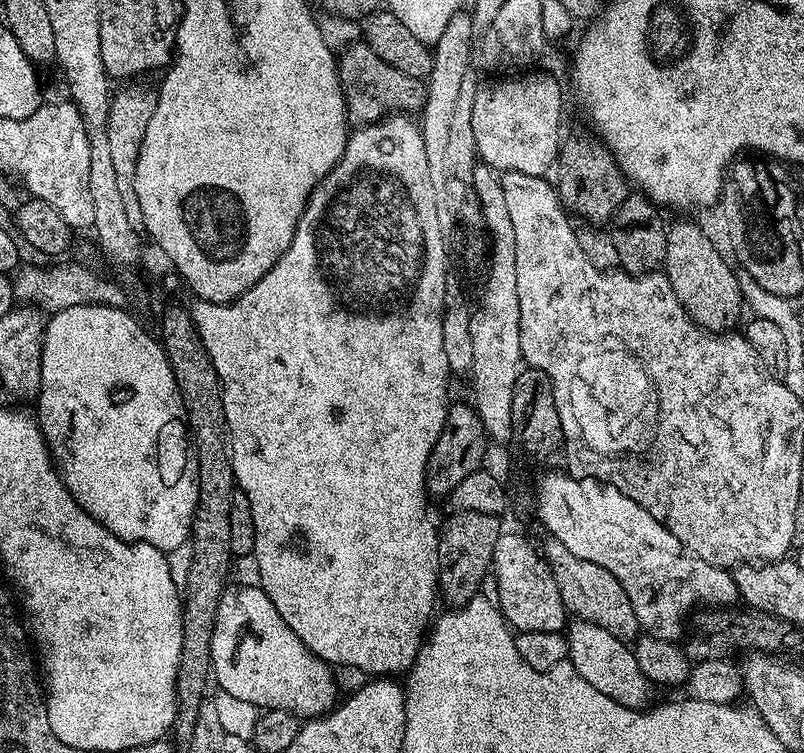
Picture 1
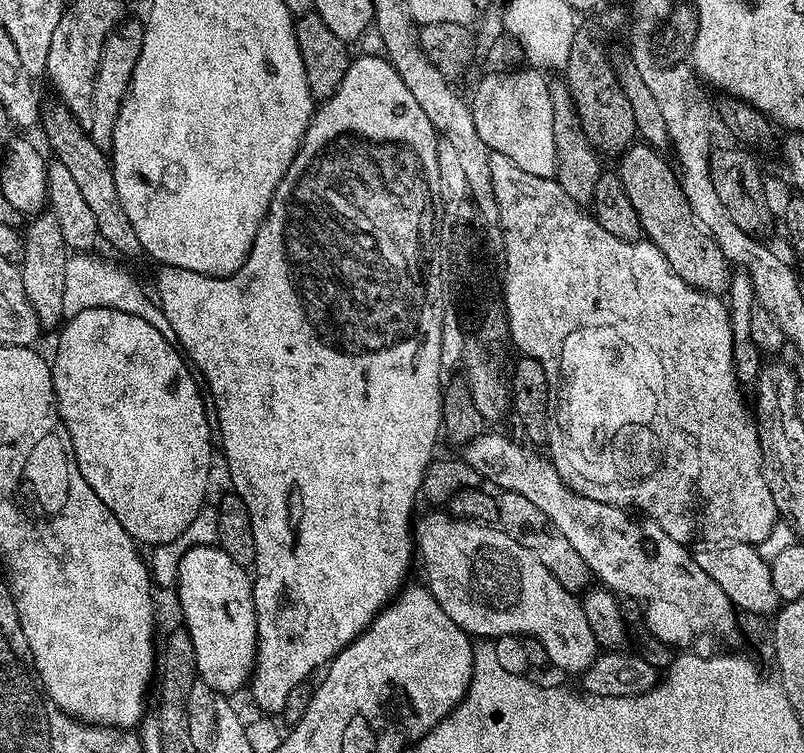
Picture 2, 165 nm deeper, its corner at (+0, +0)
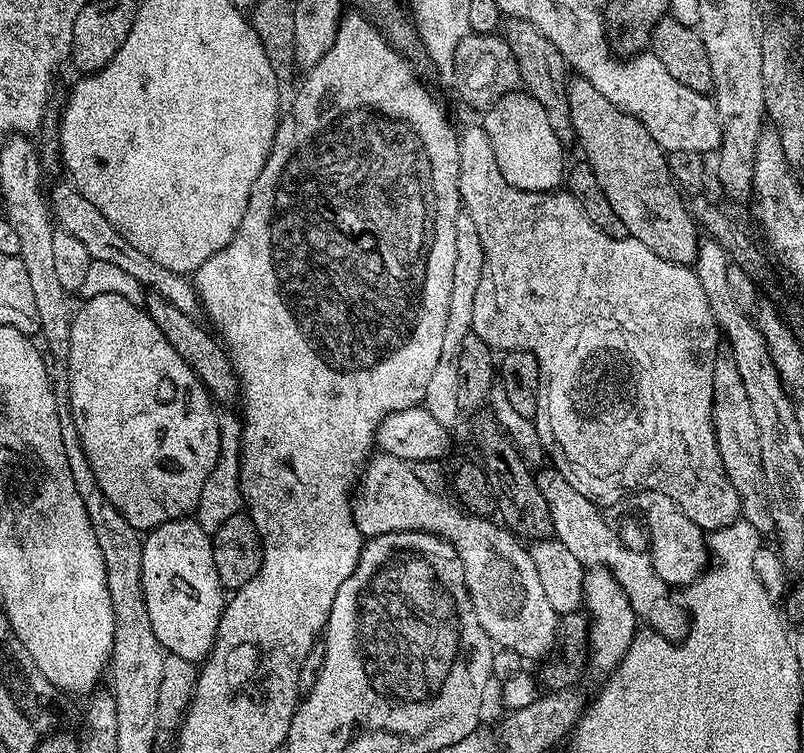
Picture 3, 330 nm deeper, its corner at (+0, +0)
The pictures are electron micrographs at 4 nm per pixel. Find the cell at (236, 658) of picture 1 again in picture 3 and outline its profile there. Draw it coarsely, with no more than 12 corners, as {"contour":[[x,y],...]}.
{"contour":[[195,518],[151,529],[142,594],[165,653],[203,661],[226,589]]}

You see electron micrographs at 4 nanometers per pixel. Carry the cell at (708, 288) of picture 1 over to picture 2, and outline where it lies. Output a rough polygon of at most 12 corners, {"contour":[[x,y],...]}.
{"contour":[[645,142],[618,175],[674,274],[723,297],[733,269],[677,169]]}

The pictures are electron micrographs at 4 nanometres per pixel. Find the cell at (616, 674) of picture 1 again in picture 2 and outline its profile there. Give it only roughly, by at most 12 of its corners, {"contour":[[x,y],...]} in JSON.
{"contour":[[488,522],[414,524],[426,587],[473,638],[537,640],[583,672],[583,603]]}

